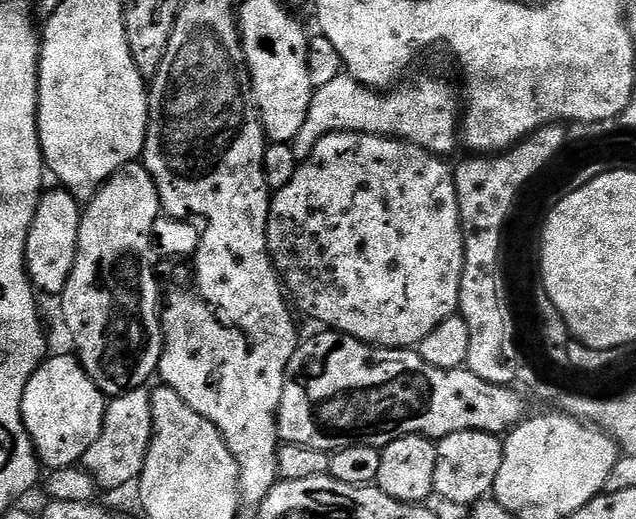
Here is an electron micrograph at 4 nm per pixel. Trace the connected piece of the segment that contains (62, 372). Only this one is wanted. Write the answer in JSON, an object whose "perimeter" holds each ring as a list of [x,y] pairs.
{"perimeter":[[[48,356],[29,379],[21,403],[27,434],[35,444],[40,462],[46,468],[48,465],[51,471],[82,462],[85,451],[89,451],[89,447],[97,443],[97,435],[101,435],[107,410],[108,398],[97,387],[97,383],[89,379],[78,356],[70,356]]]}

